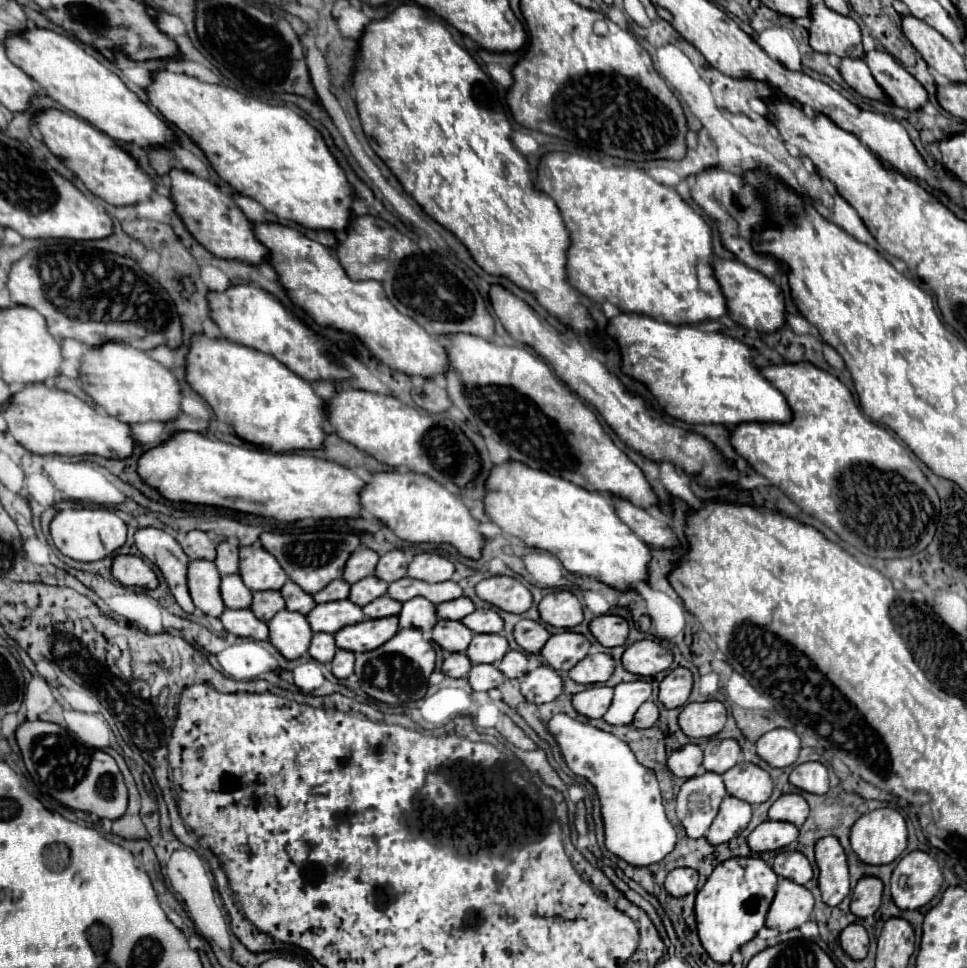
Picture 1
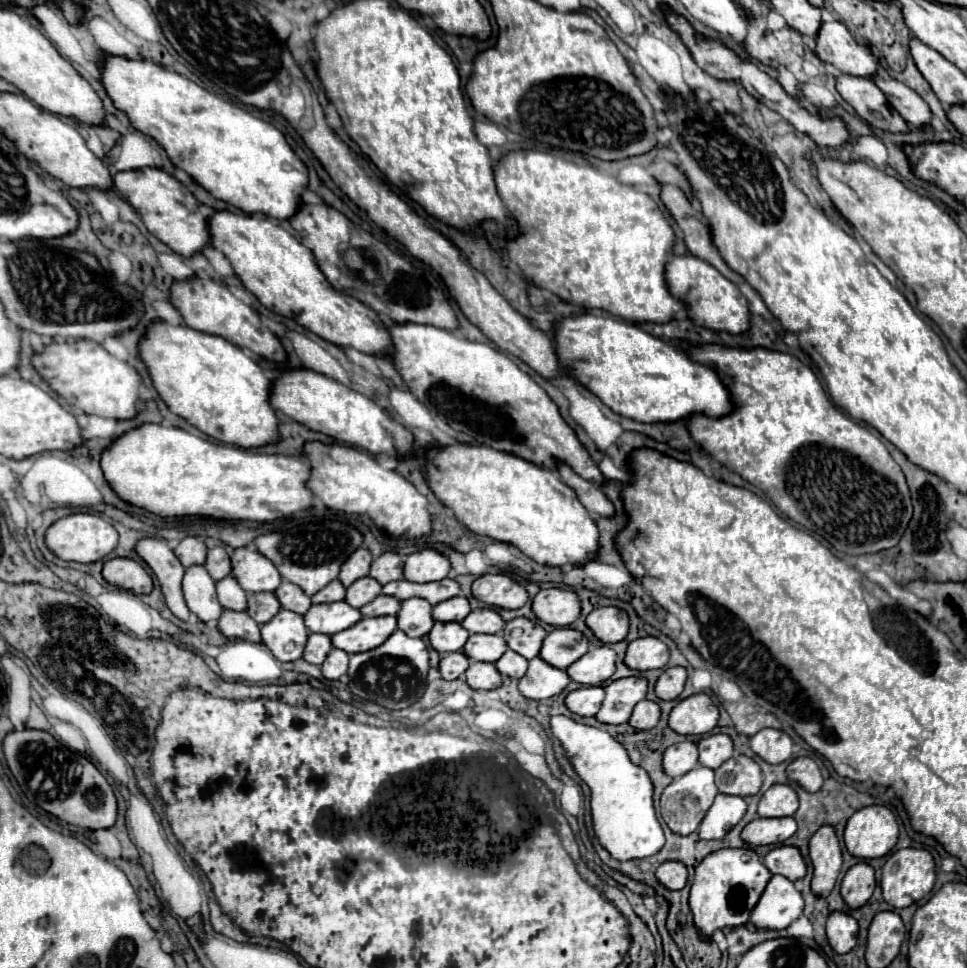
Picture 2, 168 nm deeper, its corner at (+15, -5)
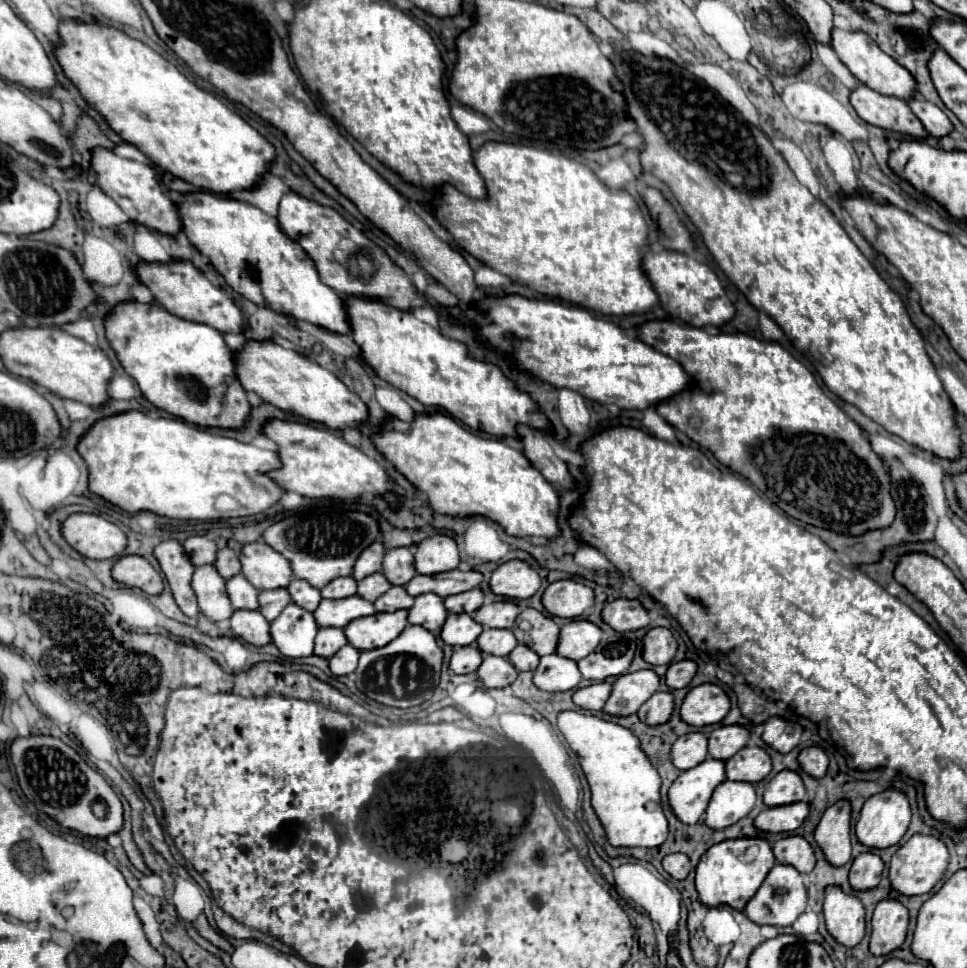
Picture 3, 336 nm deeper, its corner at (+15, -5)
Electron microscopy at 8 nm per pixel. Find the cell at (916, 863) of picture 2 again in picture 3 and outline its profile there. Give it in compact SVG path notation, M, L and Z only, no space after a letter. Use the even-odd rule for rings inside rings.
M914 834L904 846L900 846L900 850L894 854L894 858L890 862L892 888L904 896L928 894L934 888L934 884L944 876L948 858L950 858L950 854L942 840L926 836L926 834Z

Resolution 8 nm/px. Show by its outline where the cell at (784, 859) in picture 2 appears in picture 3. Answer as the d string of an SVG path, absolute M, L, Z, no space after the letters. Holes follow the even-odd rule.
M802 836L782 838L772 844L772 850L774 850L776 862L796 866L796 870L800 870L800 872L812 872L812 868L816 864L814 850L812 850L810 842Z

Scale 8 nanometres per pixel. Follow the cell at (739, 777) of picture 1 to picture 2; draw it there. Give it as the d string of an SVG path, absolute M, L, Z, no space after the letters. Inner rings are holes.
M736 756L726 760L720 768L714 770L718 792L730 796L754 796L762 786L760 766L748 756Z

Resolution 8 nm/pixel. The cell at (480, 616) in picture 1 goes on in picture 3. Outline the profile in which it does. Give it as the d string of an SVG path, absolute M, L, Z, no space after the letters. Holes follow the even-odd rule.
M498 600L476 610L472 618L476 618L476 622L480 622L484 628L512 628L518 614L520 606L508 600Z

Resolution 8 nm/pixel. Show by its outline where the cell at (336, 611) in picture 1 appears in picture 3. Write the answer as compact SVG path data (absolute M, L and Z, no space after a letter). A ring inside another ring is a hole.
M348 596L340 600L322 600L316 608L314 616L318 626L322 628L346 628L352 620L376 614L374 604L360 598L360 596Z

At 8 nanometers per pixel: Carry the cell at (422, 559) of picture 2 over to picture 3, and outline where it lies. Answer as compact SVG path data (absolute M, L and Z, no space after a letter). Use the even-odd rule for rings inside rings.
M436 534L422 540L416 548L418 574L440 574L458 568L460 556L456 542L446 534Z

